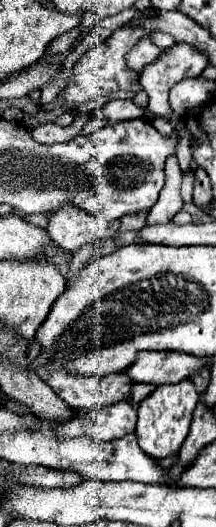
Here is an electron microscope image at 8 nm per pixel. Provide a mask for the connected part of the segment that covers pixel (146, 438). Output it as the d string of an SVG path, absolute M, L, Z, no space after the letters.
M181 380L181 382L169 384L169 386L157 386L155 392L139 404L139 420L137 420L137 430L135 430L139 448L155 460L163 460L163 458L179 452L183 440L189 434L191 414L193 414L197 402L199 402L199 394L191 380Z

